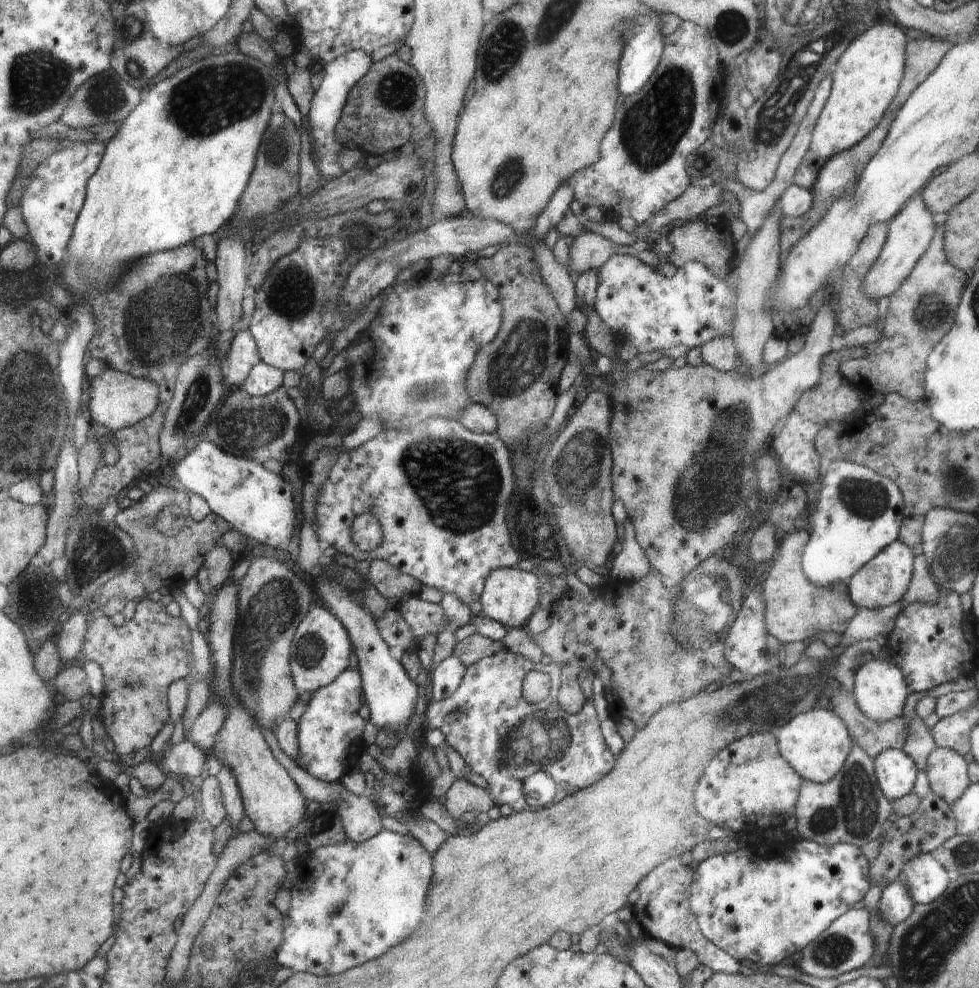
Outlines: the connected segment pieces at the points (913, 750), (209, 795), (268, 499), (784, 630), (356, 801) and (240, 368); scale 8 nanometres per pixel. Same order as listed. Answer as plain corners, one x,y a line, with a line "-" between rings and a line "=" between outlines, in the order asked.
910,693
910,698
906,703
904,717
908,719
908,736
903,752
913,758
918,771
926,772
928,758
937,746
931,730
915,713
915,705
920,698
920,693
=
207,775
200,783
202,785
201,798
204,818
208,819
215,827
220,827
230,817
221,780
218,776
=
208,438
202,439
195,451
190,454
187,452
184,460
176,463
173,469
175,477
186,487
188,492
204,496
213,513
228,520
237,532
249,537
252,543
257,541
262,545
266,544
272,548
287,551
290,540
296,536
298,520
296,520
296,510
294,510
296,502
294,502
292,484
287,482
281,474
274,474
252,460
238,458
233,453
225,452
=
802,529
794,534
791,532
783,538
776,562
770,568
770,574
763,586
758,588
768,606
764,617
766,629
770,636
784,645
821,637
828,632
842,635
850,620
857,615
858,607
853,604
847,584
817,586
804,575
801,559
809,539
809,529
=
346,791
336,802
347,840
361,843
376,836
384,827
376,804
365,795
=
238,329
232,350
225,359
225,378
227,385
242,387
257,365
261,363
260,350
249,330

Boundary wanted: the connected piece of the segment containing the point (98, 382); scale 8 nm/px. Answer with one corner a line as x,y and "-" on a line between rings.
111,366
100,376
89,378
86,389
87,404
91,411
92,420
106,426
111,434
142,423
148,419
162,402
162,388
150,378
137,378
130,373
113,369

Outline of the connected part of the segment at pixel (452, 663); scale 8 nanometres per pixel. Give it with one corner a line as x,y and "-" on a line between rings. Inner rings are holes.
452,654
438,665
433,666
432,676
432,700
440,701
442,698
452,696
466,673
467,667
460,662
460,658

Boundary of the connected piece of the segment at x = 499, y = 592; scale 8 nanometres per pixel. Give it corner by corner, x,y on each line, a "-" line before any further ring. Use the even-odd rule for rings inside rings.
498,568
489,577
482,592
480,602
482,603
481,614
497,621
506,627
522,626
534,612
536,604
540,600
538,594
538,580
534,574
528,574
524,570
510,570
510,568

